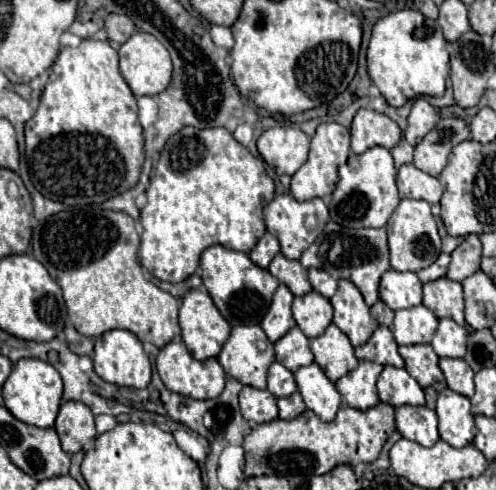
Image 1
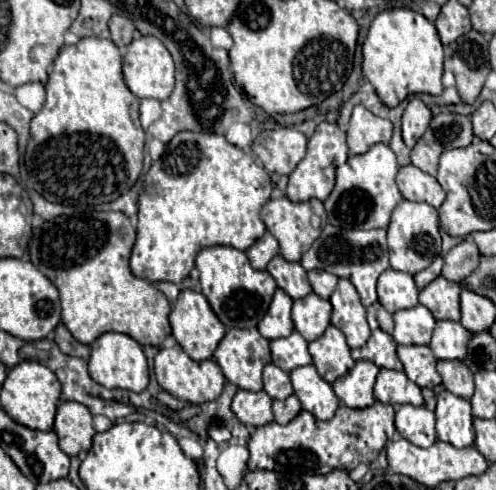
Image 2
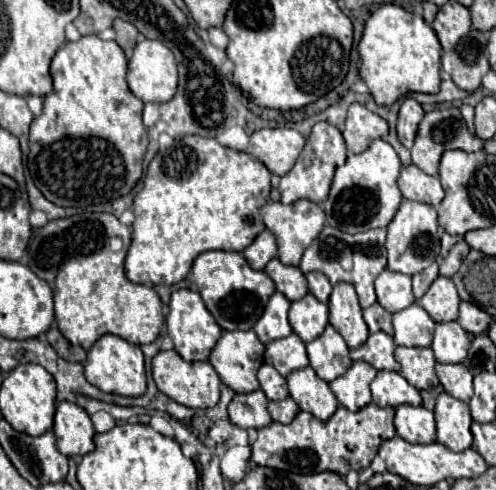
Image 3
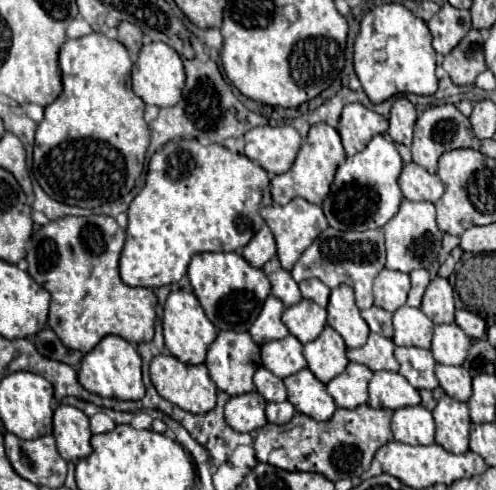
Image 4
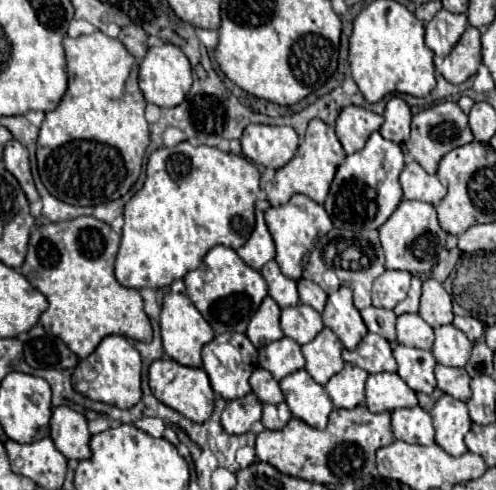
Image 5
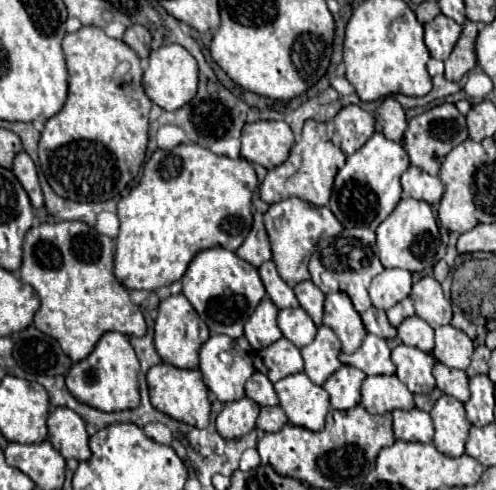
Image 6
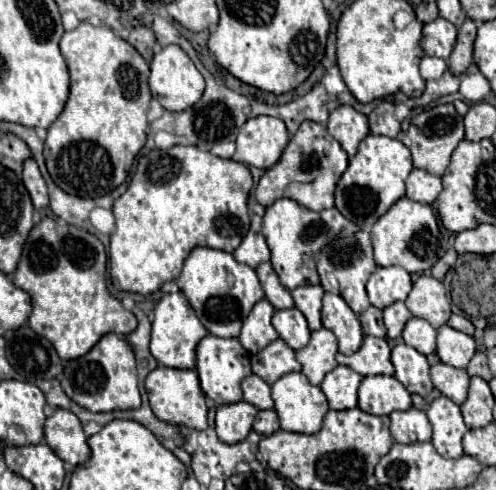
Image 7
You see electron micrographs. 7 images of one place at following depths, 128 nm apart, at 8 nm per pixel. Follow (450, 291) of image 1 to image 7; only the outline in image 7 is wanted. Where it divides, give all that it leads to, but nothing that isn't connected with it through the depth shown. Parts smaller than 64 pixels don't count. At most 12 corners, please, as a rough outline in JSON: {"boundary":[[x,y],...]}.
{"boundary":[[422,274],[406,298],[414,316],[440,328],[450,318],[446,288]]}

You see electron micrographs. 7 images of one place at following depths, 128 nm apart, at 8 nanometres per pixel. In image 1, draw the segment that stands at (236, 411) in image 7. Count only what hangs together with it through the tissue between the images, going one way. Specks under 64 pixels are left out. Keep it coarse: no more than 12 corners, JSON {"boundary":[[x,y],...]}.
{"boundary":[[244,386],[240,410],[256,424],[278,418],[276,398],[268,390]]}

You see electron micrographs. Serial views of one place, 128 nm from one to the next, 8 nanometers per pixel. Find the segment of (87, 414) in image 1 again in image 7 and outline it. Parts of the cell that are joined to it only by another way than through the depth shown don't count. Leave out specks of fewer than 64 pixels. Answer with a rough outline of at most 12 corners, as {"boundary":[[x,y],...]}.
{"boundary":[[64,408],[44,424],[44,440],[68,464],[90,446],[76,414]]}

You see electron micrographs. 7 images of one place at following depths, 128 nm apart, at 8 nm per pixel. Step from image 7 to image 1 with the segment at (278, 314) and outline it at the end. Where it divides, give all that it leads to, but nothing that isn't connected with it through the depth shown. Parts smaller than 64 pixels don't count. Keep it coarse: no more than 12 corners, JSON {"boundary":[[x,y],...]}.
{"boundary":[[312,290],[294,298],[292,314],[308,338],[324,334],[332,304]]}

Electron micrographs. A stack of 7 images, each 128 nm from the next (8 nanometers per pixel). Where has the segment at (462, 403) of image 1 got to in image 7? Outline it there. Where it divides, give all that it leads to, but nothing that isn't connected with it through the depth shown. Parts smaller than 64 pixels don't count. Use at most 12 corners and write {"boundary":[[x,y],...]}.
{"boundary":[[440,396],[428,408],[432,444],[460,458],[468,432],[460,406]]}

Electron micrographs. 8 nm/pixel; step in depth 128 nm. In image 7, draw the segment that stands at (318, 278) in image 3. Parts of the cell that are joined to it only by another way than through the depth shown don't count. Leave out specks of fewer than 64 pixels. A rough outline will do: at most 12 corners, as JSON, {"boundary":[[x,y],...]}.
{"boundary":[[320,284],[292,290],[296,308],[306,316],[310,330],[320,330]]}

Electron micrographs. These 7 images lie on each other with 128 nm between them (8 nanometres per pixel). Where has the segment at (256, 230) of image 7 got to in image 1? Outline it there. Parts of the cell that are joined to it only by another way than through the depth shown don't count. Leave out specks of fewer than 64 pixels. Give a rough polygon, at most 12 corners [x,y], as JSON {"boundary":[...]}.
{"boundary":[[266,232],[252,248],[250,258],[268,268],[278,252],[278,238]]}

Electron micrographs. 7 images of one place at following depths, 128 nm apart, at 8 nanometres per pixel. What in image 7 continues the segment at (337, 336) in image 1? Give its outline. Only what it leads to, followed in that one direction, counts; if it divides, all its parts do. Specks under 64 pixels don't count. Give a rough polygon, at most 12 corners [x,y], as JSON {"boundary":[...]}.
{"boundary":[[328,328],[312,332],[296,352],[314,386],[338,366],[338,340]]}

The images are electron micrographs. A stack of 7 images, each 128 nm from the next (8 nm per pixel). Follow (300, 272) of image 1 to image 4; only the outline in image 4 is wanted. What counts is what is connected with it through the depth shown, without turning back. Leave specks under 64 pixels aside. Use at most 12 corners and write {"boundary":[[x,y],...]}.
{"boundary":[[278,258],[264,264],[272,294],[286,306],[302,300],[298,282]]}

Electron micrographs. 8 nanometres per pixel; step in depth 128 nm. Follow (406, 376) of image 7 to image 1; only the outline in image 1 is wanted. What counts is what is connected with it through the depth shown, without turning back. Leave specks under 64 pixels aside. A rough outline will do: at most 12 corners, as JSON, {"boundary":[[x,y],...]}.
{"boundary":[[430,344],[400,346],[422,388],[444,380]]}

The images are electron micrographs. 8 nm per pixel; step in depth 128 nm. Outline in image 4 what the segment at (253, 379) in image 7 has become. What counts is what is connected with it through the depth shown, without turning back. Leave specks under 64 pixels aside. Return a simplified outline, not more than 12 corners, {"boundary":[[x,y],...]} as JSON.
{"boundary":[[268,368],[256,370],[256,390],[266,402],[286,400],[284,382]]}

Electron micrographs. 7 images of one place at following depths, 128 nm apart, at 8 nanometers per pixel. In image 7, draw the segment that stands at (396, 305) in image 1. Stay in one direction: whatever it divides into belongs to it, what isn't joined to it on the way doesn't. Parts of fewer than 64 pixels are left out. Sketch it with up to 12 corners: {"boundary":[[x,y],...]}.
{"boundary":[[378,268],[366,284],[380,310],[406,300],[412,280],[404,268]]}

